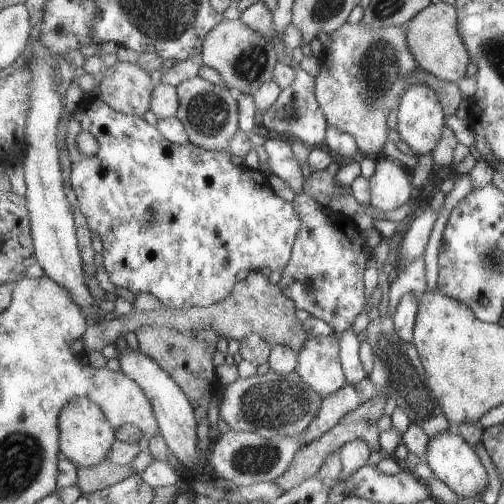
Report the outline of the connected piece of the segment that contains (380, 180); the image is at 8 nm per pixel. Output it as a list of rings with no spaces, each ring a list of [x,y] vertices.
[[[384,157],[376,161],[377,168],[370,178],[370,205],[381,211],[401,208],[413,197],[410,170],[395,160]]]

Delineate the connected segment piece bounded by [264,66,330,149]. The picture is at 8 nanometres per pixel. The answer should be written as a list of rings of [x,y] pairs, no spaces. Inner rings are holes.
[[[298,66],[296,74],[295,81],[283,89],[278,99],[264,112],[264,127],[279,134],[288,134],[310,149],[325,146],[330,125],[316,96],[316,76]]]

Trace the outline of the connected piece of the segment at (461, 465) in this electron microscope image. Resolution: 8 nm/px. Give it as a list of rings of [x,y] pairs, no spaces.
[[[449,430],[435,439],[429,438],[427,445],[427,464],[437,477],[460,497],[479,499],[489,488],[489,472],[481,460],[481,456],[475,452],[475,448],[465,441],[455,430]]]

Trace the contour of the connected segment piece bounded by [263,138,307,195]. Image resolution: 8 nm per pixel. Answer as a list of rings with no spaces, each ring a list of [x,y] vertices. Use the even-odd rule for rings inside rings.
[[[267,139],[263,146],[268,155],[268,168],[271,175],[276,175],[289,184],[297,195],[303,193],[305,174],[301,170],[301,161],[295,158],[289,142]]]

